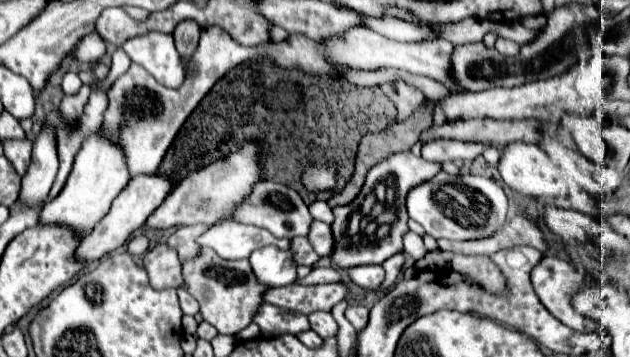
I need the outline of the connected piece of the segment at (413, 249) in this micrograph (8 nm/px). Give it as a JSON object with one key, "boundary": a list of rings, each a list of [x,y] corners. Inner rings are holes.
{"boundary":[[[409,232],[409,234],[403,238],[403,242],[405,242],[405,254],[409,254],[415,262],[421,260],[421,258],[425,258],[427,250],[425,250],[425,246],[423,246],[423,238],[421,238],[421,236],[417,236],[415,232]]]}

